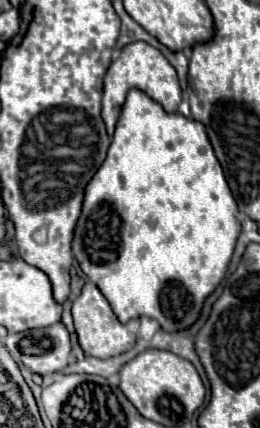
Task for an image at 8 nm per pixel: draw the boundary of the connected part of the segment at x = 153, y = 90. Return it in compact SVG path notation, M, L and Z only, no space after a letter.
M134 41L128 43L126 47L122 47L120 55L110 63L106 77L104 77L104 97L102 97L102 119L104 125L108 129L108 133L114 133L114 125L116 119L120 115L120 109L124 105L124 97L128 93L128 89L140 89L146 91L148 97L152 97L154 101L158 101L168 113L174 113L182 101L182 89L178 83L178 75L176 69L166 61L166 57L152 45L148 45L146 41Z

